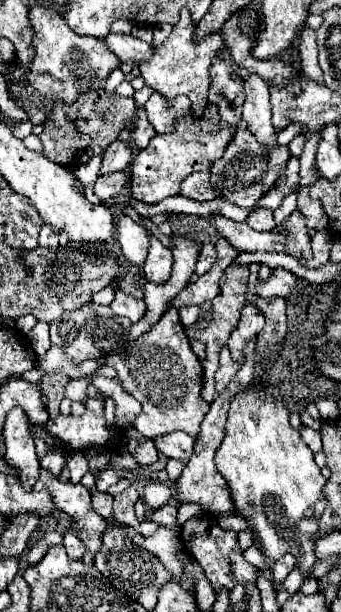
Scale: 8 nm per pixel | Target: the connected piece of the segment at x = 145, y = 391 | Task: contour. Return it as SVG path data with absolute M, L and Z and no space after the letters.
M170 307L162 319L148 333L132 341L124 353L106 357L106 365L116 367L116 377L122 381L122 387L142 403L142 413L136 419L134 429L148 439L156 439L172 431L198 435L204 415L210 409L201 397L204 378L202 363L194 355L184 325L180 323L178 309Z

